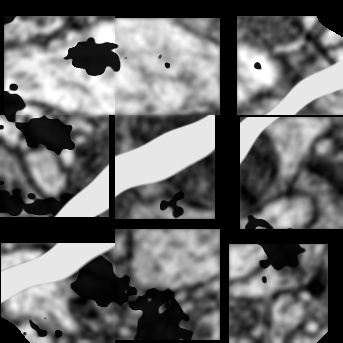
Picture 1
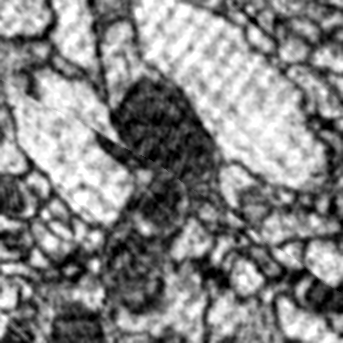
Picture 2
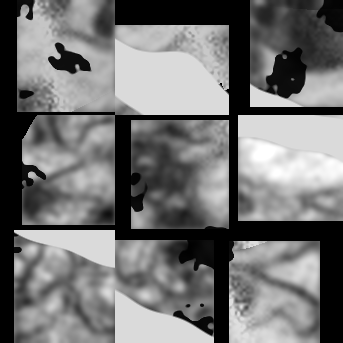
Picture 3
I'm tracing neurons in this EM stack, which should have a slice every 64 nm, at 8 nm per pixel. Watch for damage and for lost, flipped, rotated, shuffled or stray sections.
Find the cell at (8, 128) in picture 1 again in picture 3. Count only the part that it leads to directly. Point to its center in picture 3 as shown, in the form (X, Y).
(29, 254)

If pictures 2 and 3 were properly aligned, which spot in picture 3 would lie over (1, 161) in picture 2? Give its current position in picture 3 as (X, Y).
(78, 14)

